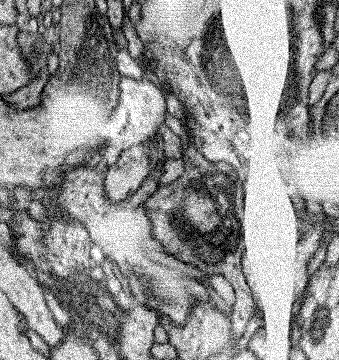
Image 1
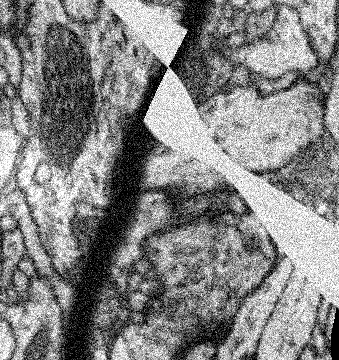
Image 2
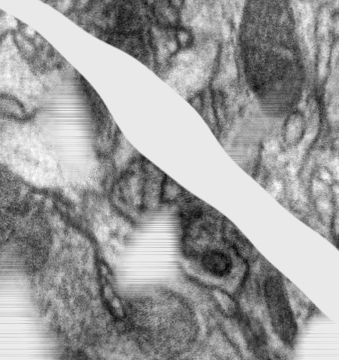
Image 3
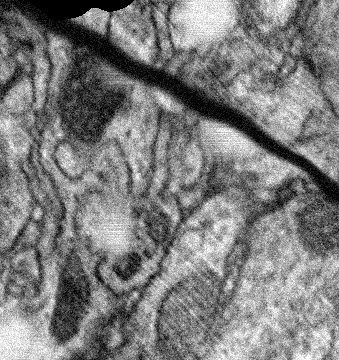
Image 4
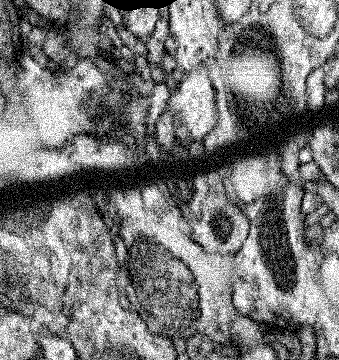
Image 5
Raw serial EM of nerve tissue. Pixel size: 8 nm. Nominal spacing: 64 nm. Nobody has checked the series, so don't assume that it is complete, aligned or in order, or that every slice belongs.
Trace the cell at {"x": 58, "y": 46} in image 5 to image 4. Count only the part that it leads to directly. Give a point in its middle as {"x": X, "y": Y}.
{"x": 273, "y": 52}

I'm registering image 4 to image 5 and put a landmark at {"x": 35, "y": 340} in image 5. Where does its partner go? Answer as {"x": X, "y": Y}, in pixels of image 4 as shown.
{"x": 328, "y": 354}

